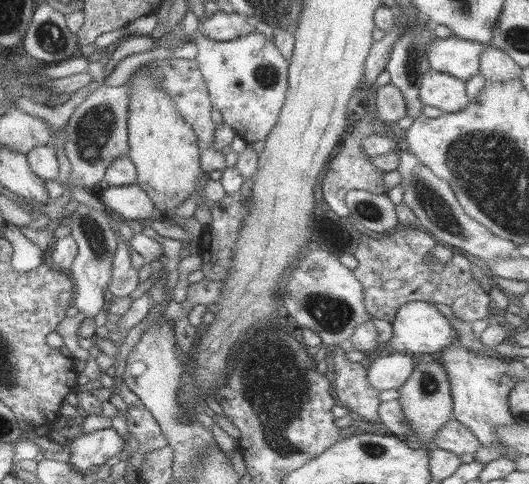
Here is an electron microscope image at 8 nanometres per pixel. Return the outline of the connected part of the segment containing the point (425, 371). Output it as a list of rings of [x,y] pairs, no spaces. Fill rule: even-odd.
[[[419,356],[415,357],[414,360],[415,363],[409,377],[396,390],[399,394],[397,400],[400,404],[402,416],[408,422],[410,430],[414,432],[413,436],[415,435],[421,444],[420,448],[429,450],[435,448],[432,446],[434,434],[452,419],[452,400],[447,376],[436,357]]]

